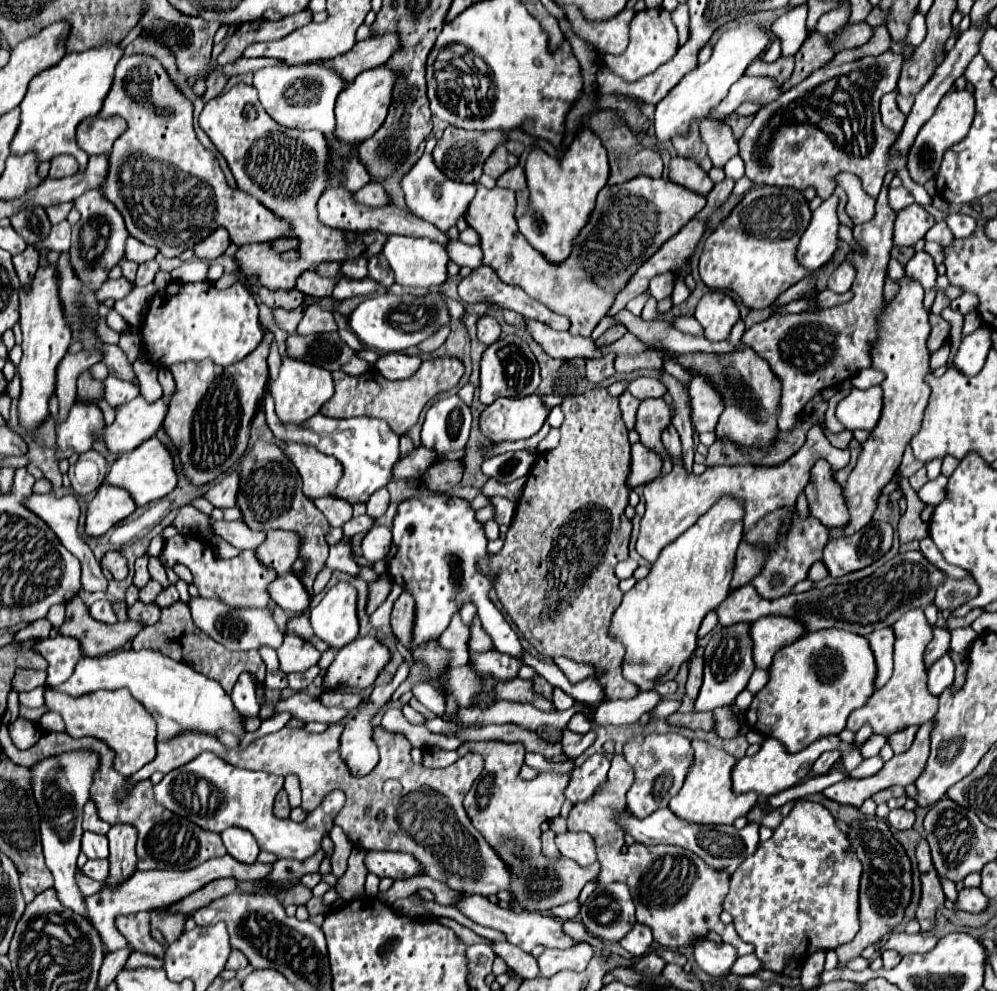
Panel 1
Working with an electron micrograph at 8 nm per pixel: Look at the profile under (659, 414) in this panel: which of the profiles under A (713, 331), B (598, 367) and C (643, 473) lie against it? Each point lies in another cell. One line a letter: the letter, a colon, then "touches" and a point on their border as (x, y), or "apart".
A: apart
B: apart
C: touches (655, 453)

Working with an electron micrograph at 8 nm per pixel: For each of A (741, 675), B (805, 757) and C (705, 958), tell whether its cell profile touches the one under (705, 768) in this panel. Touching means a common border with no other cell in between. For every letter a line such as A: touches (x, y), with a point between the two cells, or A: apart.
A: apart
B: touches (732, 784)
C: apart

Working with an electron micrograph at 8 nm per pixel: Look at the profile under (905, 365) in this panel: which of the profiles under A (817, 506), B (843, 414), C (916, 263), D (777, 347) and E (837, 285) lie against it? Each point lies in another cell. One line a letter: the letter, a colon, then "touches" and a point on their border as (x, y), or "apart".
A: touches (843, 499)
B: touches (882, 408)
C: touches (918, 282)
D: touches (877, 336)
E: apart

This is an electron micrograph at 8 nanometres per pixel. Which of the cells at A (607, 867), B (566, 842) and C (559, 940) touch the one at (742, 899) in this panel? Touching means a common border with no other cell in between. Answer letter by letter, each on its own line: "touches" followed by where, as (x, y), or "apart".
A: touches (727, 892)
B: apart
C: apart

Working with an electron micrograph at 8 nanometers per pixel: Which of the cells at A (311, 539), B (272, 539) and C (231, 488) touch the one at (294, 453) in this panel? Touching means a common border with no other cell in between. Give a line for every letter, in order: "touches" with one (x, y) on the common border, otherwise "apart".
A: touches (297, 472)
B: apart
C: apart

